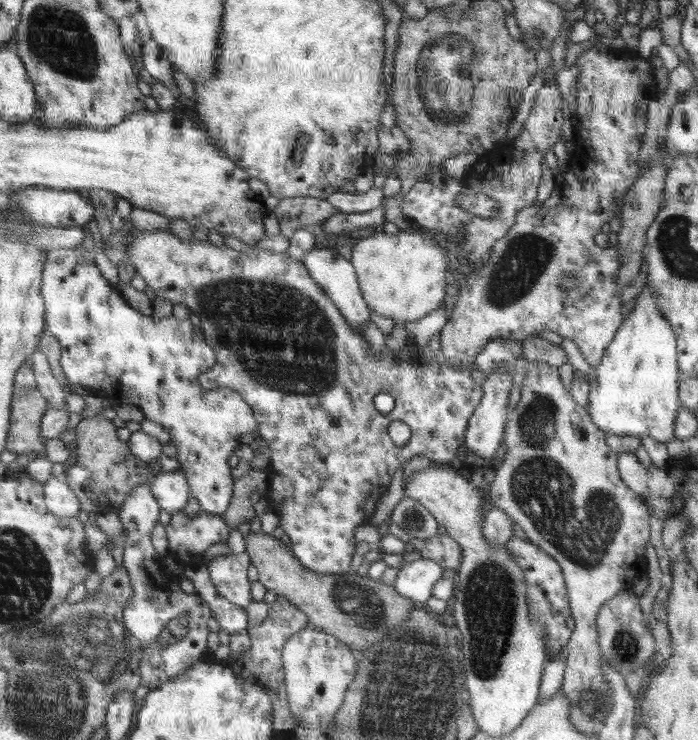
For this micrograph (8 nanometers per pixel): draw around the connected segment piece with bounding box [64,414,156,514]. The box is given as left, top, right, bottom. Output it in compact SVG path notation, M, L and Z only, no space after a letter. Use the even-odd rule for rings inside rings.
M90 414L86 419L82 419L77 427L77 435L76 448L79 454L78 460L69 468L64 477L81 499L82 510L92 514L118 513L122 506L124 506L126 498L129 498L133 491L136 491L138 487L150 487L156 479L156 473L154 474L150 471L148 463L133 456L132 450L129 449L126 442L121 441L116 436L114 422L108 420L103 415L93 416Z

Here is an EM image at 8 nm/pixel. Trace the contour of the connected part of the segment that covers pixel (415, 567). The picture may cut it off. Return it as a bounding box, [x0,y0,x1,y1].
[392,558,444,605]

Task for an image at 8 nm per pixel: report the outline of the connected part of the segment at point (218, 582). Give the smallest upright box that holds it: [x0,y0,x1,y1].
[206,552,252,608]

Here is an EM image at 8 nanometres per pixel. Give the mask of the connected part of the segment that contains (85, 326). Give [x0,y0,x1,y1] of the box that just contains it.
[41,247,260,515]

